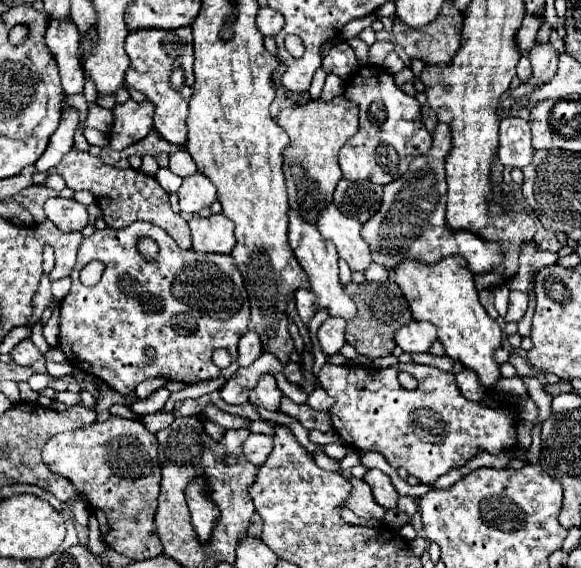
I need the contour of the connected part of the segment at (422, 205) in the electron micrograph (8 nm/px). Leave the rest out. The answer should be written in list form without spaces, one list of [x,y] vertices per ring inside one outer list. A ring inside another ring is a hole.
[[[437,124],[433,132],[433,146],[427,154],[417,156],[411,162],[407,174],[383,186],[383,202],[377,214],[363,224],[363,238],[371,248],[373,262],[381,264],[387,272],[393,272],[403,260],[419,260],[423,264],[435,264],[447,256],[463,256],[475,274],[489,272],[503,260],[501,248],[495,242],[485,242],[471,232],[451,232],[445,220],[445,156],[451,150],[451,130],[447,124]]]

